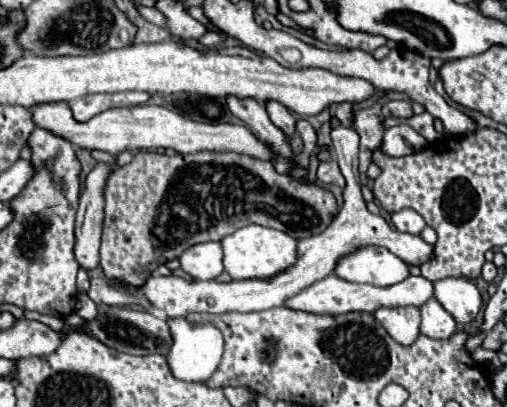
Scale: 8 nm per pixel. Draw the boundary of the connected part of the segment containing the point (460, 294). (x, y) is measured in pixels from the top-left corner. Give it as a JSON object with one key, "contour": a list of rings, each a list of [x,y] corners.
{"contour":[[[444,278],[434,284],[434,298],[454,316],[456,322],[468,324],[476,318],[482,298],[478,288],[466,278]]]}

